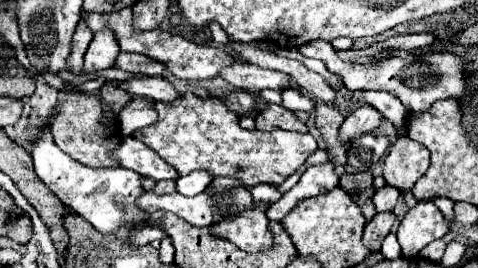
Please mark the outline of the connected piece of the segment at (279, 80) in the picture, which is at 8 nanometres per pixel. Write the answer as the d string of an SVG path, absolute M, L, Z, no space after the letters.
M249 63L231 65L229 69L223 69L219 75L225 81L229 81L233 87L255 93L255 95L261 93L263 89L279 89L279 91L283 91L291 83L291 77L287 73L263 69L263 67L249 65Z

